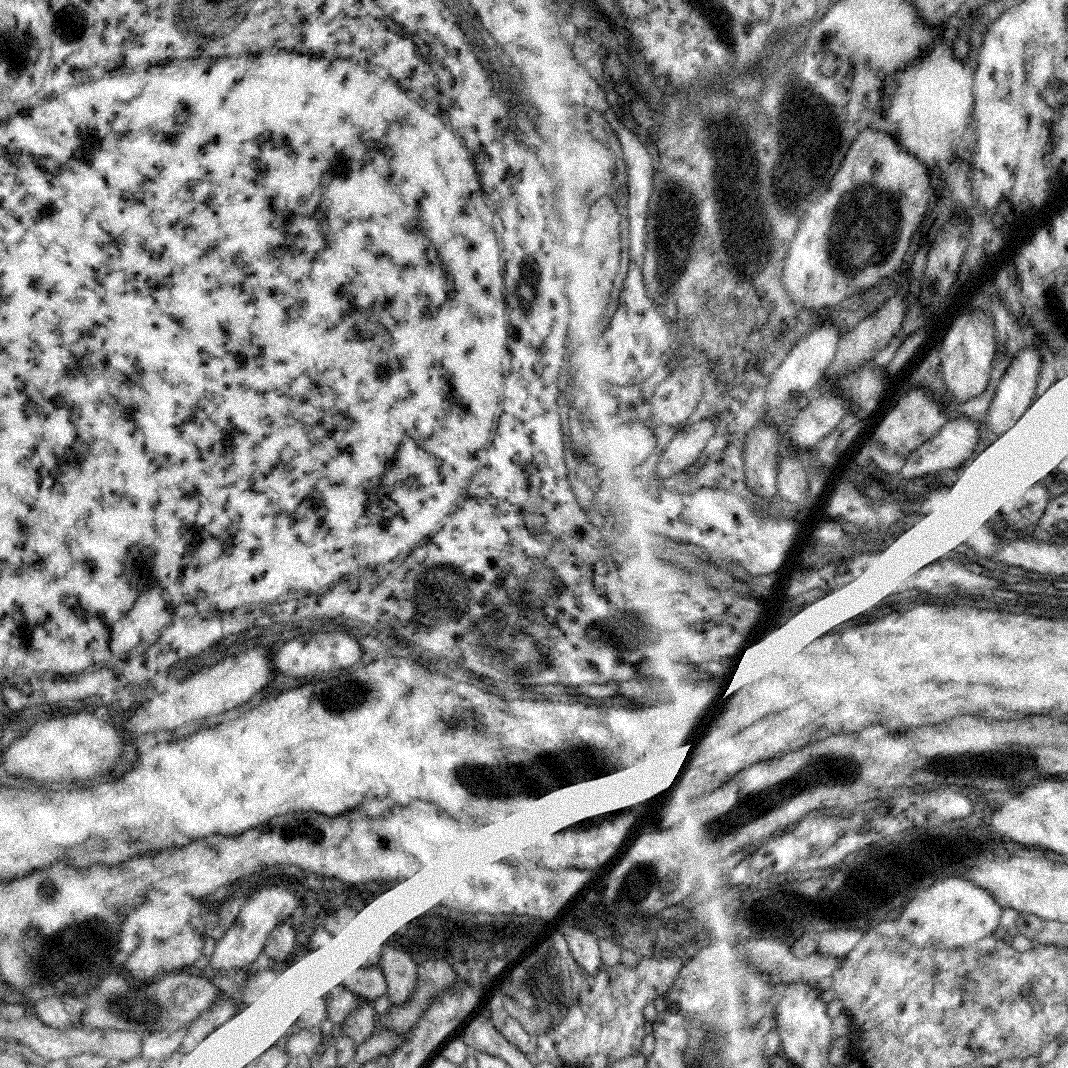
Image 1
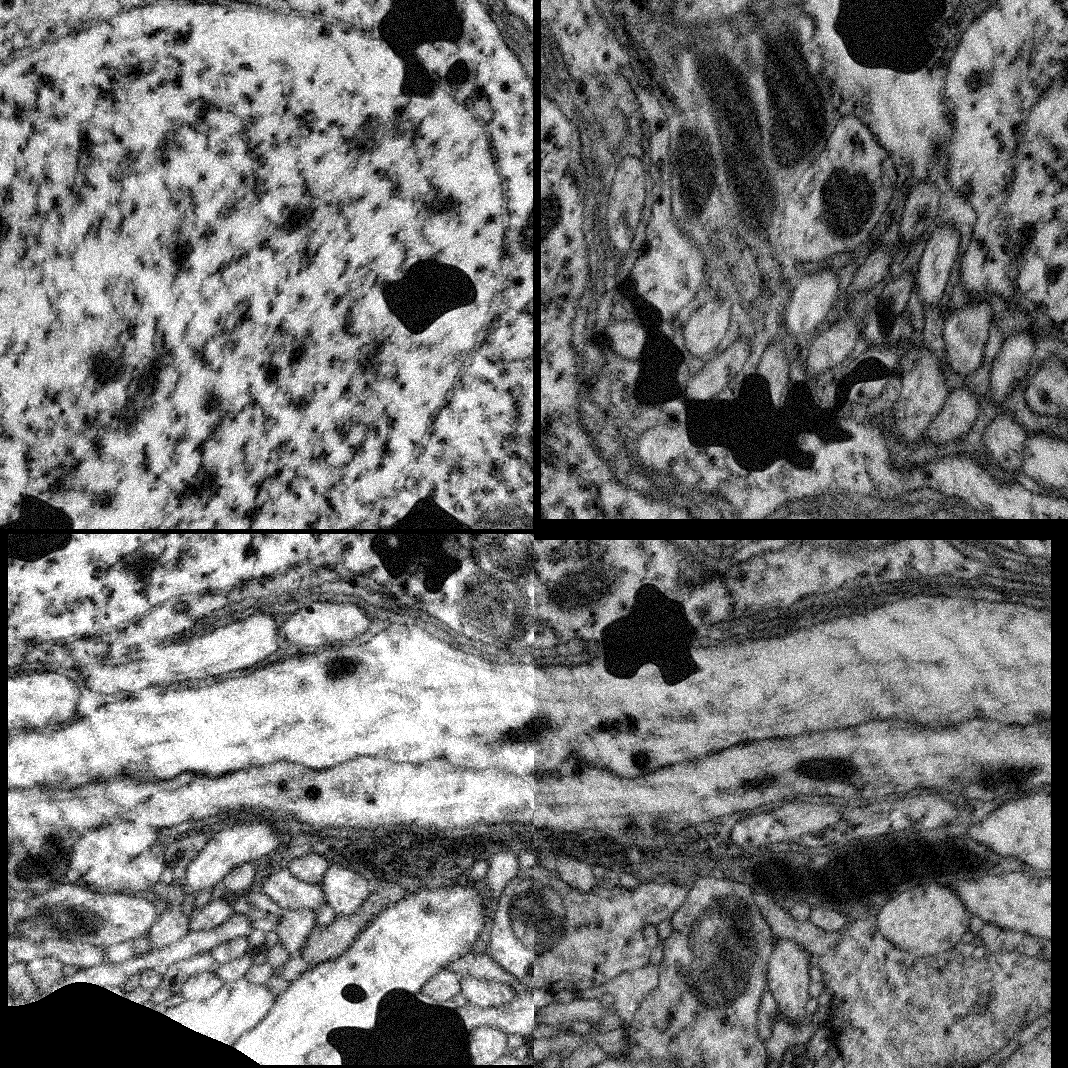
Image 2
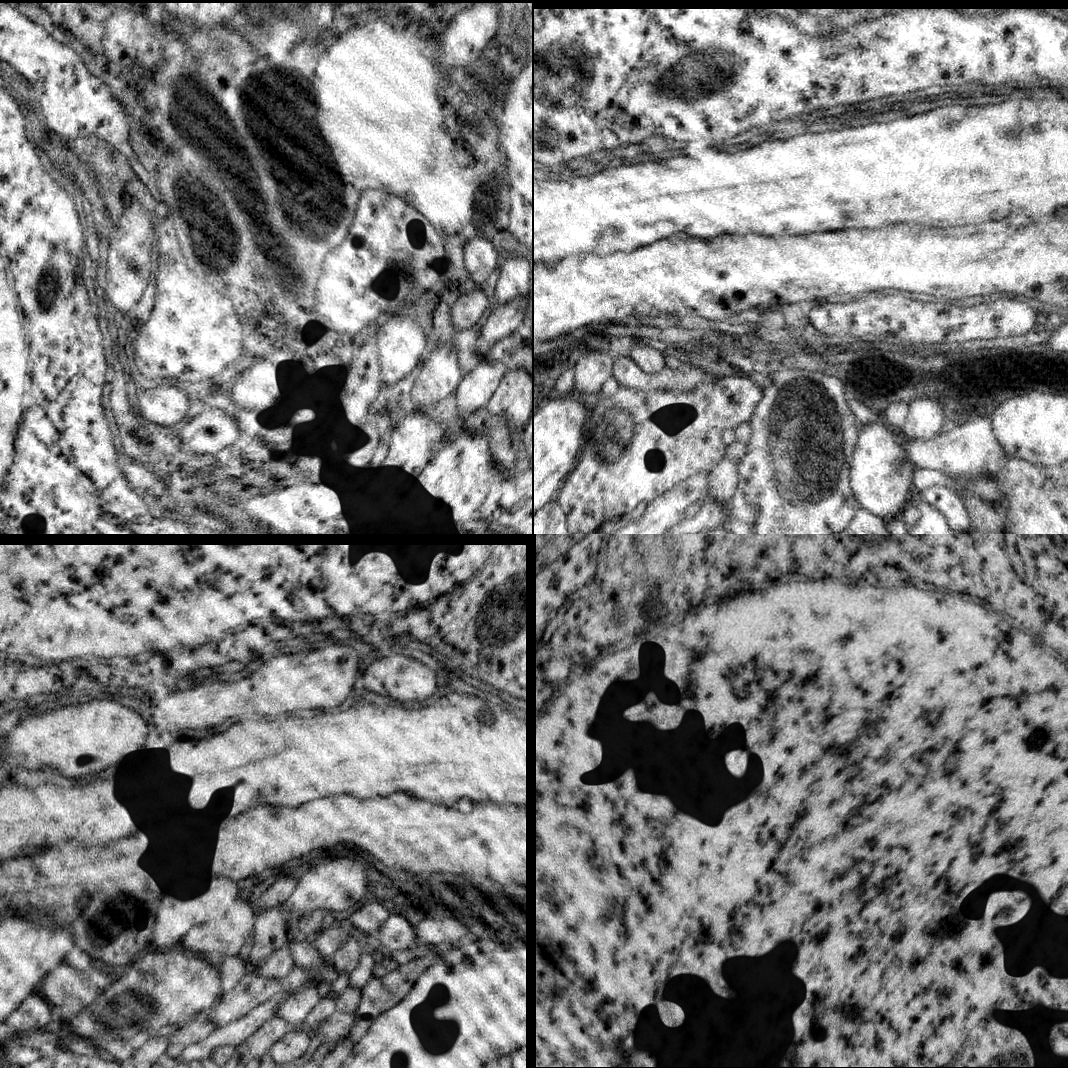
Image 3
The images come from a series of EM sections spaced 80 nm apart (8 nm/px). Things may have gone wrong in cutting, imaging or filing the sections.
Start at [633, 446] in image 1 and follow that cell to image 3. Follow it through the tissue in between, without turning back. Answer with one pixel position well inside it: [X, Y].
[212, 430]

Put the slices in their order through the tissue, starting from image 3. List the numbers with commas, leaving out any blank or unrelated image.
3, 2, 1

